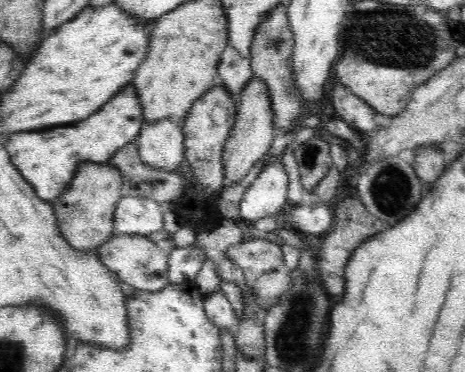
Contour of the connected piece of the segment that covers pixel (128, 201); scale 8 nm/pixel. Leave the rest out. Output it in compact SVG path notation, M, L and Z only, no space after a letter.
M124 196L118 201L114 211L114 234L147 236L162 227L164 218L158 202Z

